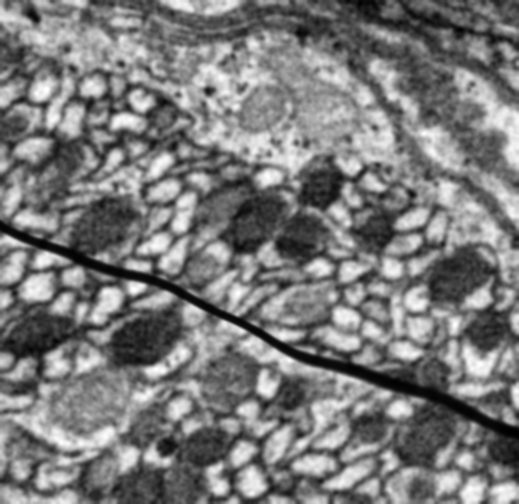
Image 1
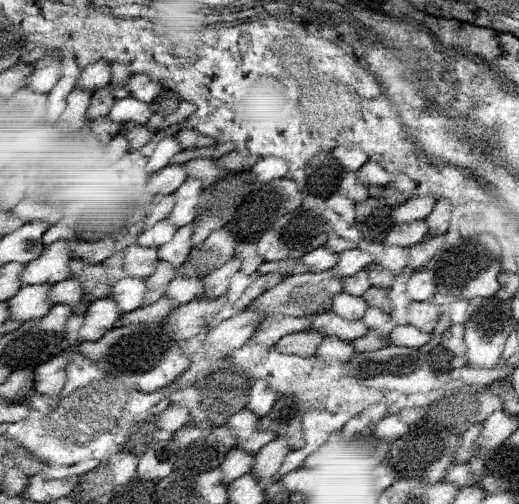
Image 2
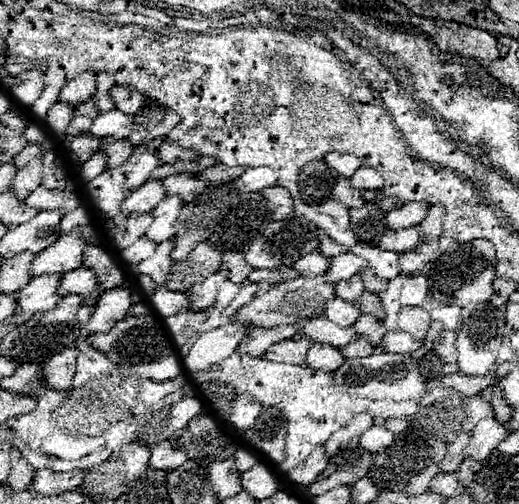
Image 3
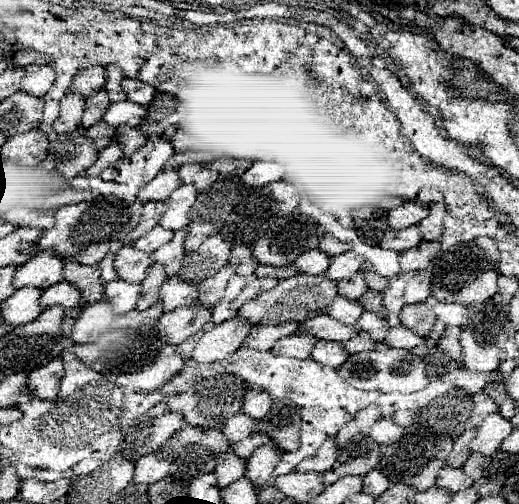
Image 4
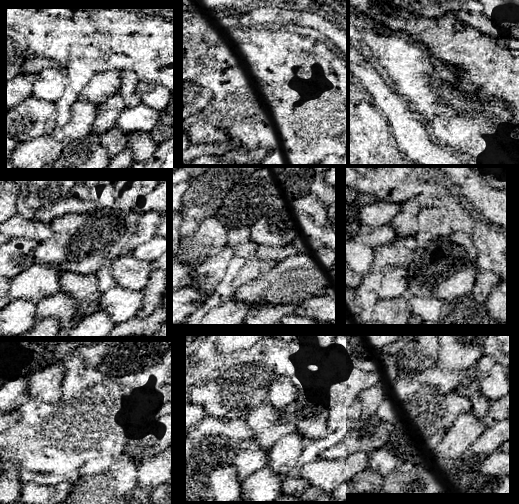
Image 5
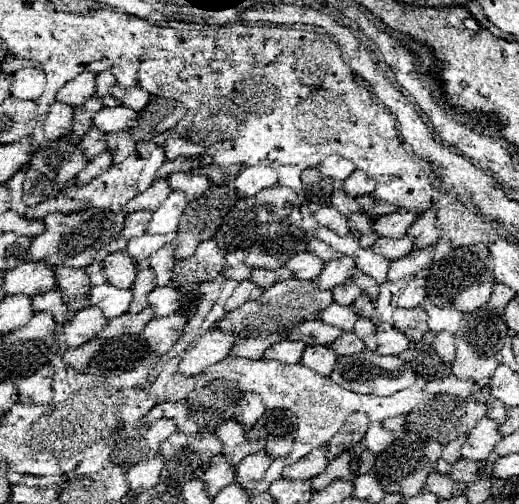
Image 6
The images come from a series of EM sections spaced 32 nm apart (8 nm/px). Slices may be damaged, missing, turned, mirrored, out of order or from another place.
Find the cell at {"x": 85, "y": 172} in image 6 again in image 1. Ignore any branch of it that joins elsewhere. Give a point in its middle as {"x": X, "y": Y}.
{"x": 117, "y": 156}

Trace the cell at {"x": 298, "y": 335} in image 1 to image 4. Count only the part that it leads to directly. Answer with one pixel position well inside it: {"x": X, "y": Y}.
{"x": 262, "y": 338}

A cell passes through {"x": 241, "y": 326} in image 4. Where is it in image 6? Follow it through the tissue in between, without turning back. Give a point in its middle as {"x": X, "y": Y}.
{"x": 211, "y": 350}

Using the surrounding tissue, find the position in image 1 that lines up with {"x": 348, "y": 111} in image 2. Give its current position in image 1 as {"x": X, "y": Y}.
{"x": 345, "y": 121}

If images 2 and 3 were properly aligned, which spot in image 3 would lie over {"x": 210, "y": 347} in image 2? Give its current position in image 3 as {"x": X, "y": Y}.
{"x": 197, "y": 357}

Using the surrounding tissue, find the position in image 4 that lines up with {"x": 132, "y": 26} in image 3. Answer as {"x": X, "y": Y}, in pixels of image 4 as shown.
{"x": 141, "y": 19}

